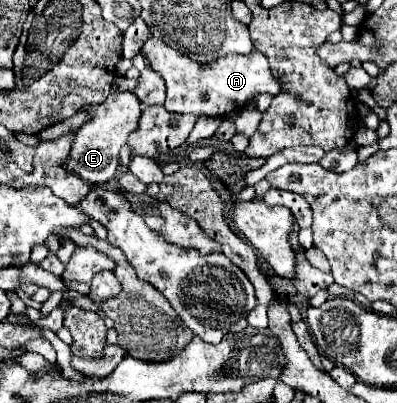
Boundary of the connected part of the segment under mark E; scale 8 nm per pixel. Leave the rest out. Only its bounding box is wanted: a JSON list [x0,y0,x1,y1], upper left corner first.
[65,92,141,186]

